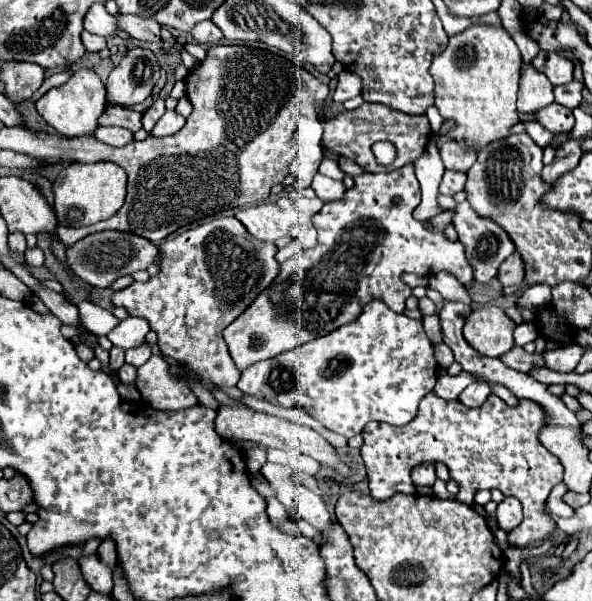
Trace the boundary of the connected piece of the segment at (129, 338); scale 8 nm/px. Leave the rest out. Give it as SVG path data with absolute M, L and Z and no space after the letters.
M127 317L127 319L119 321L119 325L109 331L107 339L113 345L121 347L121 349L131 349L131 347L143 345L147 333L149 333L149 325L147 323L141 323L141 319Z

